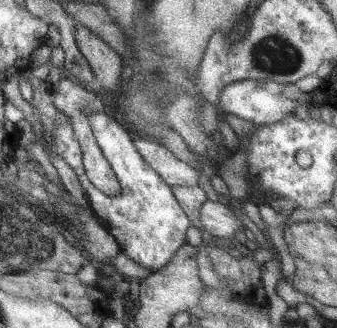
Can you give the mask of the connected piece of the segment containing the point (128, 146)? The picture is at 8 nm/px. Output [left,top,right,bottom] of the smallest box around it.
[48,109,192,273]

